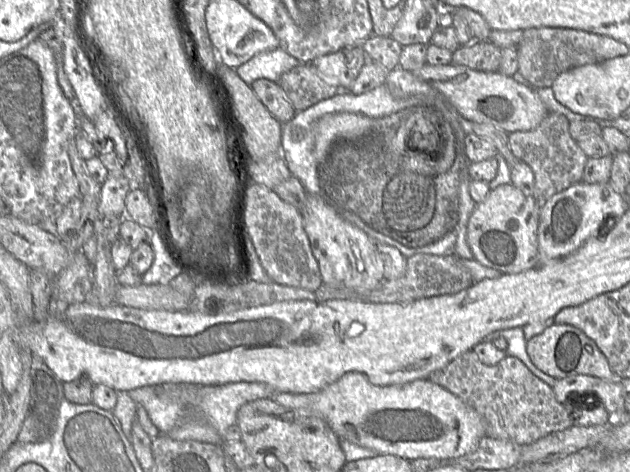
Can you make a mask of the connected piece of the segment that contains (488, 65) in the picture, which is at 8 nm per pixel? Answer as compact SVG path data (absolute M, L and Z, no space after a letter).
M472 41L452 51L452 63L480 71L499 71L501 49L490 41Z

